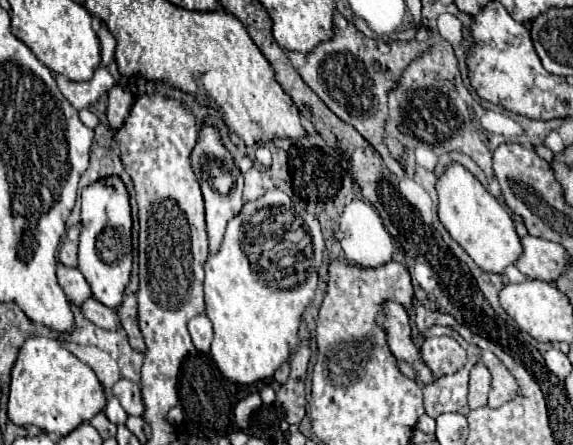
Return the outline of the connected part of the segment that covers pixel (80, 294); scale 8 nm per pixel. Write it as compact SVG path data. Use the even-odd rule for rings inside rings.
M63 264L57 266L57 282L63 288L63 292L67 294L69 302L73 302L75 306L81 306L89 296L89 284L85 282L83 274L77 268L67 268Z

